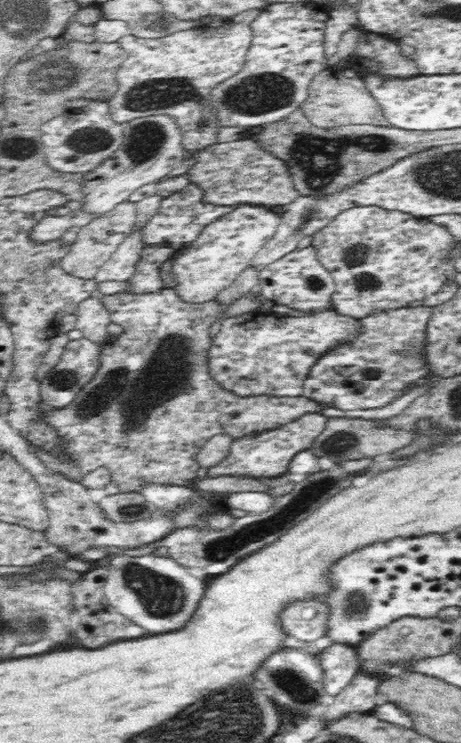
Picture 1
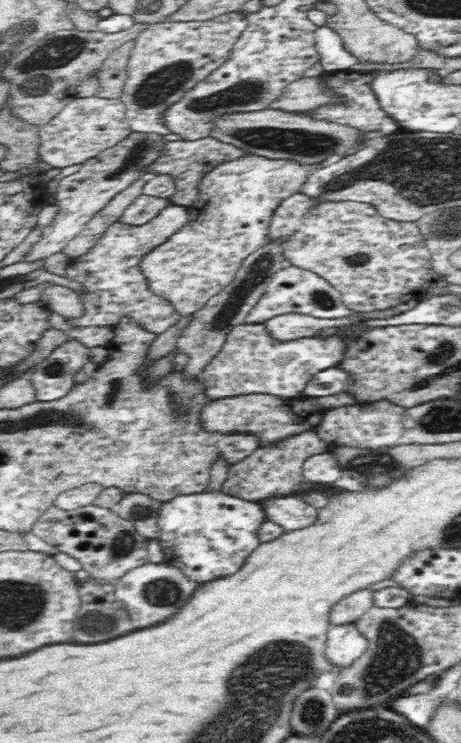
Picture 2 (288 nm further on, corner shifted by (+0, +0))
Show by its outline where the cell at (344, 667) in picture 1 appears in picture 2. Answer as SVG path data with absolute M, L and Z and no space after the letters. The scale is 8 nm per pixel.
M356 624L330 626L324 654L328 662L334 664L336 668L350 668L360 656L364 656L366 648L368 648L368 642L356 630Z

